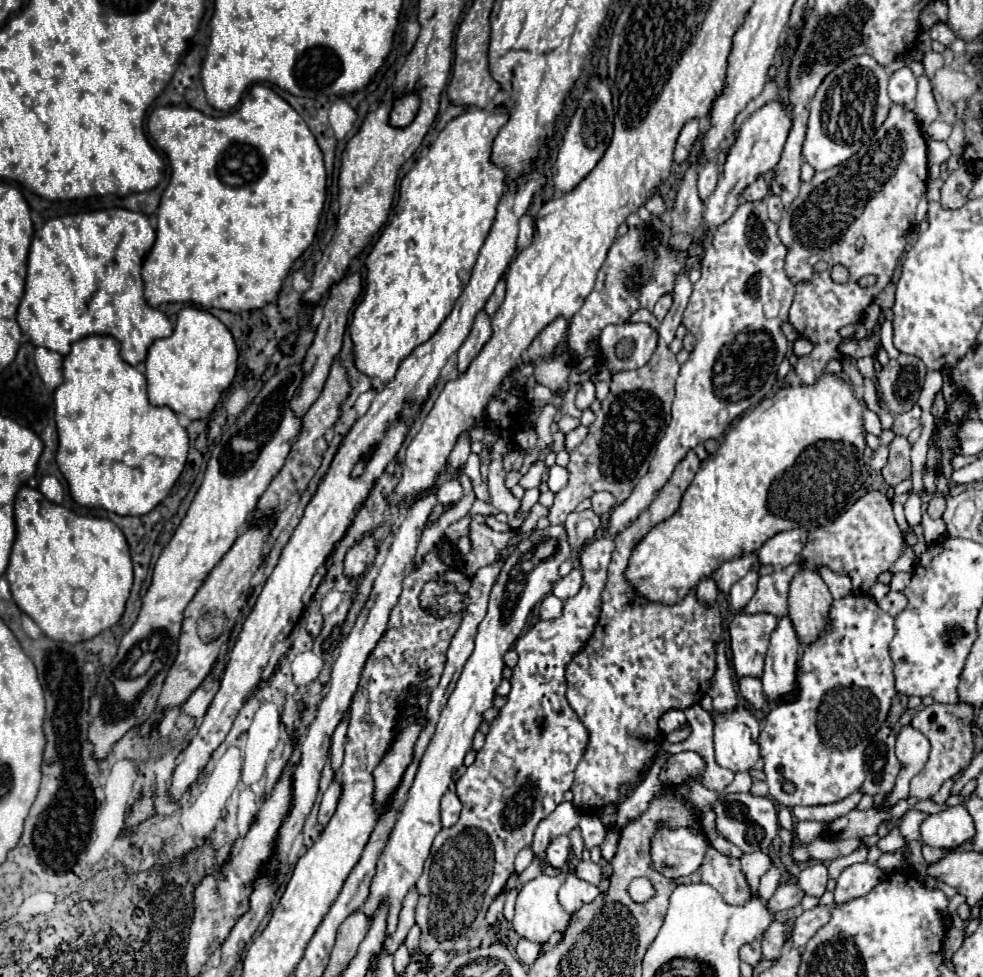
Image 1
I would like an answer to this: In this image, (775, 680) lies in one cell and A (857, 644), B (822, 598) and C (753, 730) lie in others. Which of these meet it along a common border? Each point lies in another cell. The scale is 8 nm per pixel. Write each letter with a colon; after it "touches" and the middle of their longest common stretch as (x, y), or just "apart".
A: touches (795, 670)
B: touches (794, 629)
C: apart

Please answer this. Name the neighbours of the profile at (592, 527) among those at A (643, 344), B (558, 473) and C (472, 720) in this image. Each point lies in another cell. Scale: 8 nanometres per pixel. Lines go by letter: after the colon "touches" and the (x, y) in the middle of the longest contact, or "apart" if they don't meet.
A: apart
B: apart
C: touches (567, 537)

